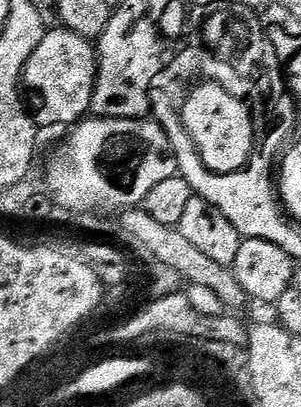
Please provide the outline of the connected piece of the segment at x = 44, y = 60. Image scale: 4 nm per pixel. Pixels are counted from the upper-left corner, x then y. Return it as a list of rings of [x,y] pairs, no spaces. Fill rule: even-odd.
[[[57,28],[45,33],[42,44],[34,48],[34,56],[26,64],[22,82],[40,97],[40,111],[35,111],[34,118],[40,126],[71,127],[81,121],[91,111],[91,98],[94,96],[97,73],[97,47],[89,39],[78,36],[72,30]]]

